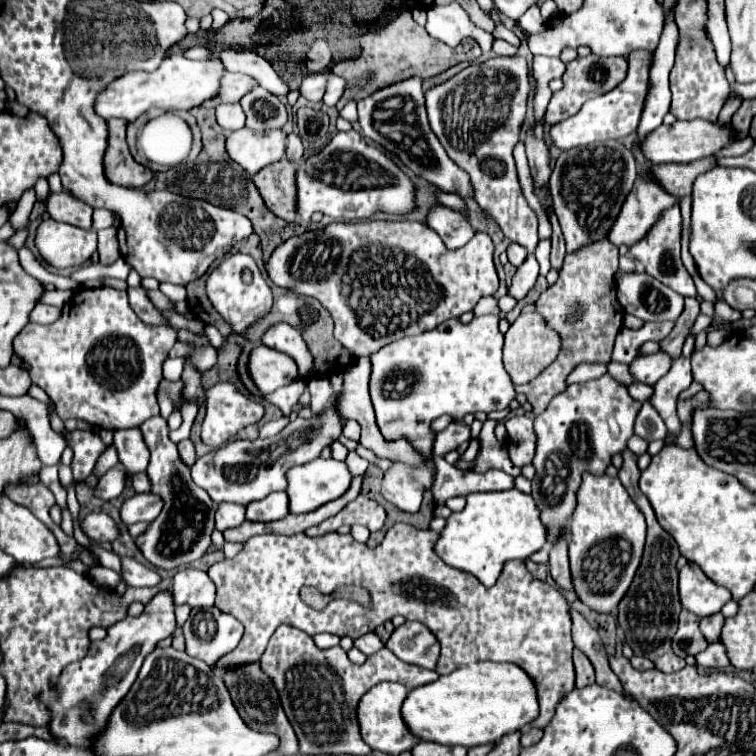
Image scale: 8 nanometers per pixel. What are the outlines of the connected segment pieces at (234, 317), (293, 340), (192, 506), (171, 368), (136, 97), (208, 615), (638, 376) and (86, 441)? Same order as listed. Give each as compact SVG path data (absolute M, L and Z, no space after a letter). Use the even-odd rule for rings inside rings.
M234 253L230 257L226 257L208 277L206 283L206 291L208 297L212 301L212 305L216 307L218 313L224 315L224 319L232 325L234 333L242 333L248 325L252 325L256 319L260 319L262 315L266 315L272 307L272 291L268 287L268 283L262 279L258 265L254 263L254 259L250 255L244 253ZM244 269L252 271L252 283L246 285L242 281L242 273Z
M276 323L262 335L262 343L290 355L296 361L298 371L302 375L312 369L312 355L296 327L288 323Z
M160 415L150 417L140 427L144 443L150 449L150 465L148 465L148 479L150 479L150 493L162 497L164 507L154 519L148 529L136 537L136 547L142 551L148 563L160 569L178 569L180 565L190 565L206 555L208 547L212 545L210 535L214 531L214 501L208 497L204 489L200 489L190 475L190 467L180 459L176 443L168 437L166 419Z
M176 357L176 359L166 359L164 361L164 379L176 381L176 377L180 377L184 371L184 359Z
M170 55L162 61L162 65L148 73L148 71L130 71L112 83L108 83L102 91L98 91L94 101L94 111L102 119L126 119L136 121L142 113L150 107L158 107L164 111L178 111L178 109L192 109L198 107L202 101L210 99L218 91L218 81L224 75L224 65L216 59L212 61L188 61L184 55Z
M216 605L194 607L182 629L186 637L186 653L202 659L210 667L214 667L222 655L236 649L244 633L242 623L220 611Z
M658 351L654 355L644 355L644 357L636 357L630 363L630 375L634 377L634 381L646 383L646 385L654 385L660 377L664 377L668 373L672 365L672 359Z
M90 429L88 431L70 431L66 435L66 441L74 451L74 459L72 459L74 479L84 481L92 473L98 457L104 453L106 445L102 443L100 435Z

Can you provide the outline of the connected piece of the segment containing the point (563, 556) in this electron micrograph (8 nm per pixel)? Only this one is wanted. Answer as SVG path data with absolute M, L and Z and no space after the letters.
M566 543L552 545L550 551L550 575L564 591L574 591L572 573L570 573L570 561L568 561L568 547Z

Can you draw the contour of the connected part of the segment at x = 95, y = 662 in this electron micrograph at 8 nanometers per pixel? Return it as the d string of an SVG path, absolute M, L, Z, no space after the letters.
M167 591L158 593L146 604L140 617L126 617L116 622L108 629L106 639L89 645L90 651L82 661L71 662L61 671L56 691L40 694L42 703L52 711L50 731L56 739L64 739L68 745L86 747L88 739L104 729L108 715L132 687L144 657L154 651L154 645L160 639L172 637L178 631L174 609L174 597Z

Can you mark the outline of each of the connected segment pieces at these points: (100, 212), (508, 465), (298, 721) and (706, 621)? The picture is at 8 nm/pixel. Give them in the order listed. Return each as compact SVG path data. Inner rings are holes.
M94 209L94 227L92 227L94 231L100 231L100 229L112 227L112 225L116 225L112 211L108 211L108 209Z
M486 419L484 421L484 427L480 431L480 443L482 443L482 449L478 453L478 461L474 465L474 471L486 471L486 469L502 469L504 473L512 475L512 477L518 477L520 475L520 469L512 465L510 457L508 457L507 444L504 442L496 441L494 437L494 427L496 427L496 419Z
M280 625L262 659L262 671L270 675L274 689L280 695L282 709L290 719L290 725L296 731L300 741L300 753L304 755L368 755L372 749L362 741L356 721L358 699L376 683L394 681L402 683L408 689L426 685L438 679L436 671L428 671L416 665L402 663L390 649L380 649L370 655L364 665L354 665L342 647L320 649L304 631Z
M722 613L704 617L704 619L700 621L700 631L702 631L702 635L706 637L708 643L718 643L718 641L720 641L722 623L724 623L724 615L722 615Z

